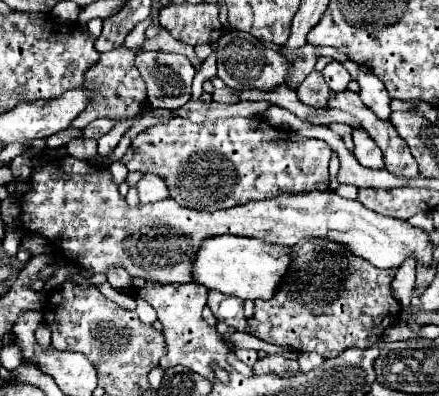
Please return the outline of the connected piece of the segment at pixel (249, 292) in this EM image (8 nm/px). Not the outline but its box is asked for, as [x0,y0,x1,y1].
[193,234,293,300]

